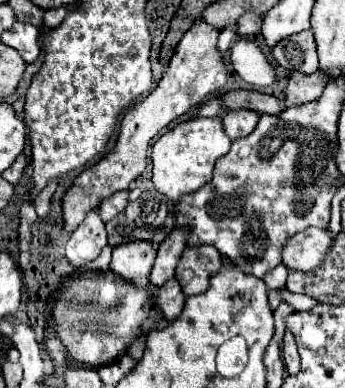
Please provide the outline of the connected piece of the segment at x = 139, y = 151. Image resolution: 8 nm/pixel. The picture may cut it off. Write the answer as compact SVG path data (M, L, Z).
M196 20L192 28L182 36L180 44L174 50L174 56L170 58L170 64L158 82L156 90L152 90L144 100L140 100L134 108L130 108L122 120L120 120L120 136L116 140L116 146L112 152L108 152L98 164L84 170L72 184L72 188L64 194L64 224L68 232L74 232L78 224L84 220L86 212L96 208L100 200L106 196L126 190L132 180L136 180L144 168L146 168L146 152L150 146L150 140L166 128L172 120L186 114L196 104L204 102L206 98L216 96L228 80L228 68L222 58L222 52L218 50L218 36L222 28L214 28L212 24L206 24L204 20Z

